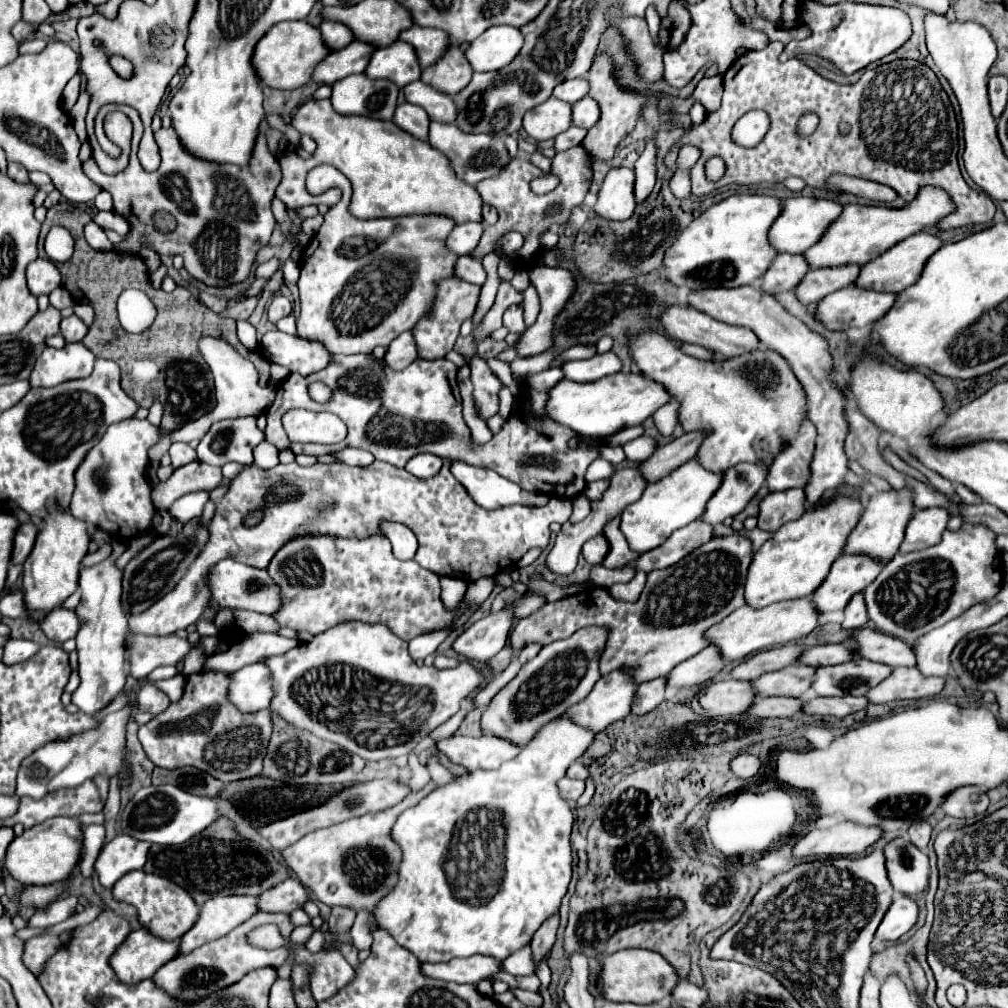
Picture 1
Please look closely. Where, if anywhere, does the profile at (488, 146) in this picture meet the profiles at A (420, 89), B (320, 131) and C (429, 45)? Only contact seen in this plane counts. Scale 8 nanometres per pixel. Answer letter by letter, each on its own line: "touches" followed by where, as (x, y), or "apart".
A: touches (442, 122)
B: touches (451, 164)
C: apart

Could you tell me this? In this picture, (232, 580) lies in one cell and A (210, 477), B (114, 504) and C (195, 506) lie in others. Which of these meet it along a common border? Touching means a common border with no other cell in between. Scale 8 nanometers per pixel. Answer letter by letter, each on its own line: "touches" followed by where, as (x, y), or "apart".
A: apart
B: apart
C: apart

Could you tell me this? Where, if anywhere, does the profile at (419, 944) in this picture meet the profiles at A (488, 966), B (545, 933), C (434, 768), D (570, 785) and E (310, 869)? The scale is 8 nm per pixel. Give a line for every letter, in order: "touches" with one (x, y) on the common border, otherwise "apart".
A: touches (463, 957)
B: touches (540, 926)
C: touches (447, 782)
D: touches (559, 792)
E: touches (399, 846)

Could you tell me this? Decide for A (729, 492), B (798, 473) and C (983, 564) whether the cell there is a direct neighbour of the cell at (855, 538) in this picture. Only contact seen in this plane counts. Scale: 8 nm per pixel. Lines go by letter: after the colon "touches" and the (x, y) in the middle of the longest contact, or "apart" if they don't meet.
A: apart
B: apart
C: touches (890, 559)

